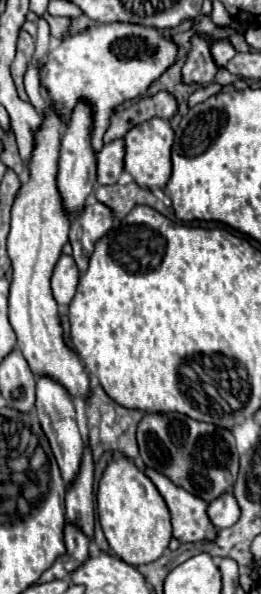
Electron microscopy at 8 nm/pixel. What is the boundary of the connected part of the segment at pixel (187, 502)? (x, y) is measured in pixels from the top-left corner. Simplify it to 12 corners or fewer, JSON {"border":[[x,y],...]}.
{"border":[[144,467],[180,543],[214,541],[208,503]]}

